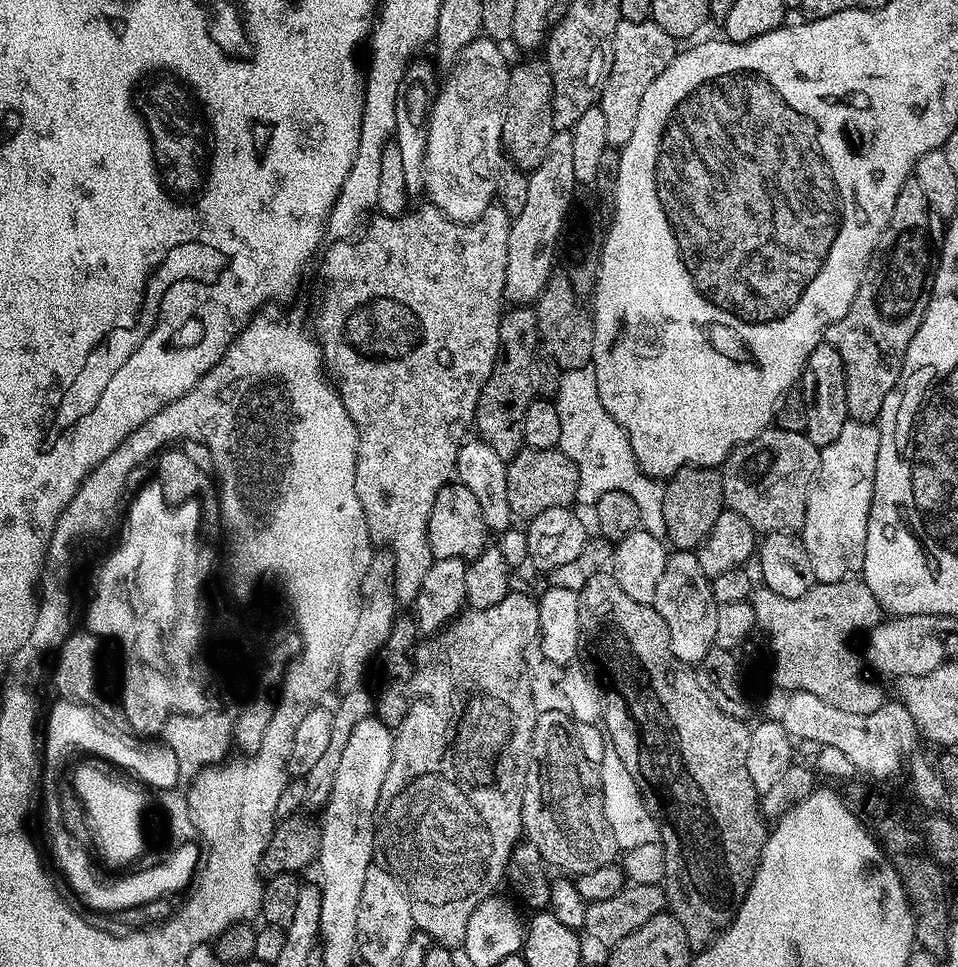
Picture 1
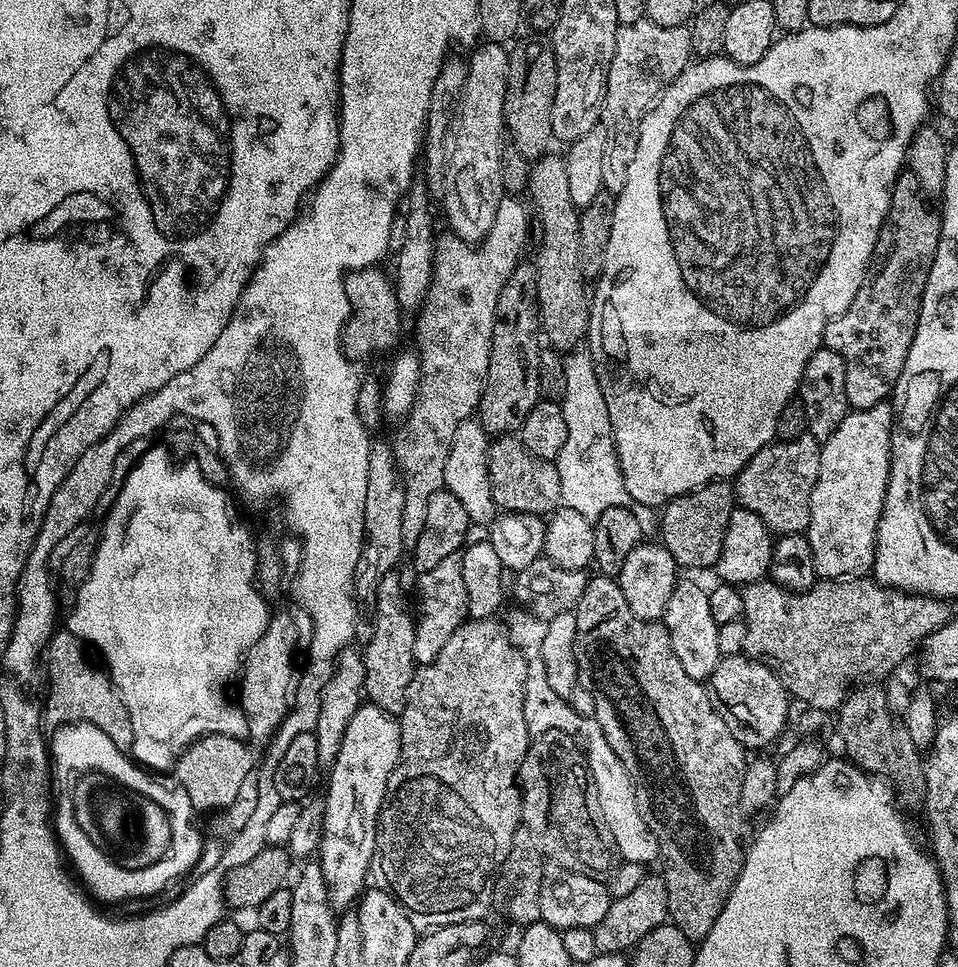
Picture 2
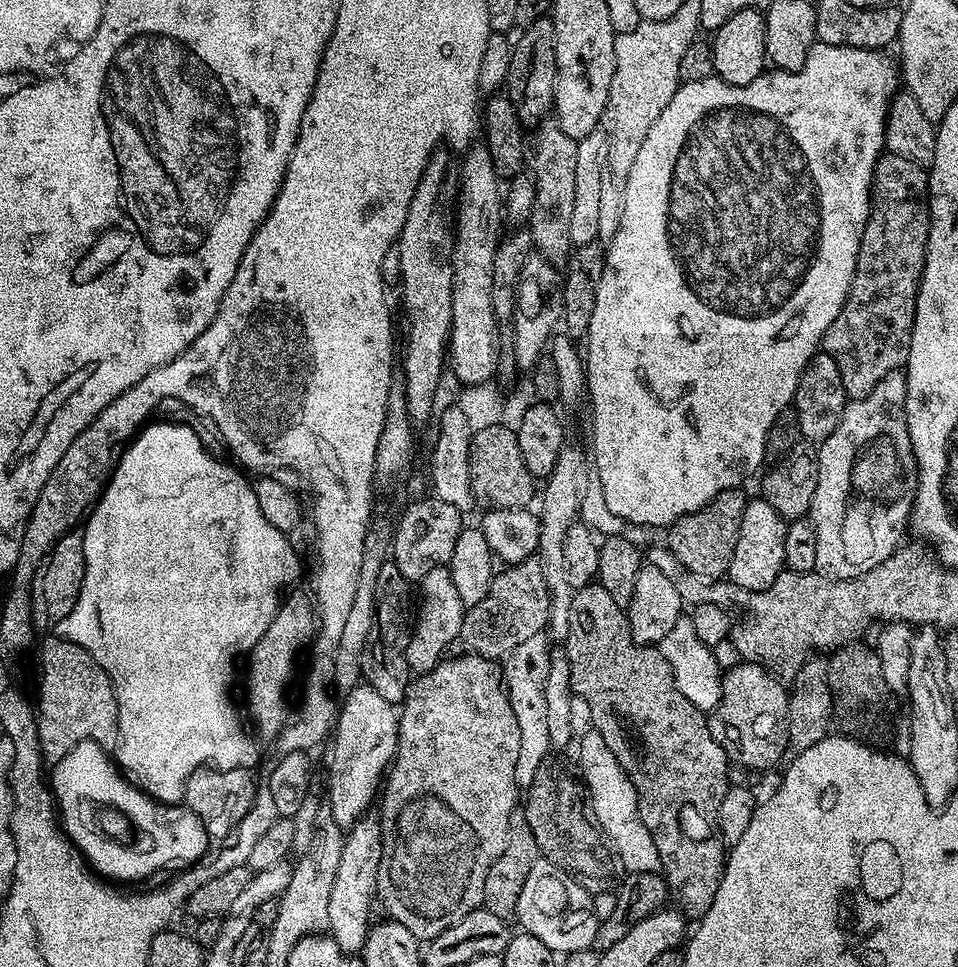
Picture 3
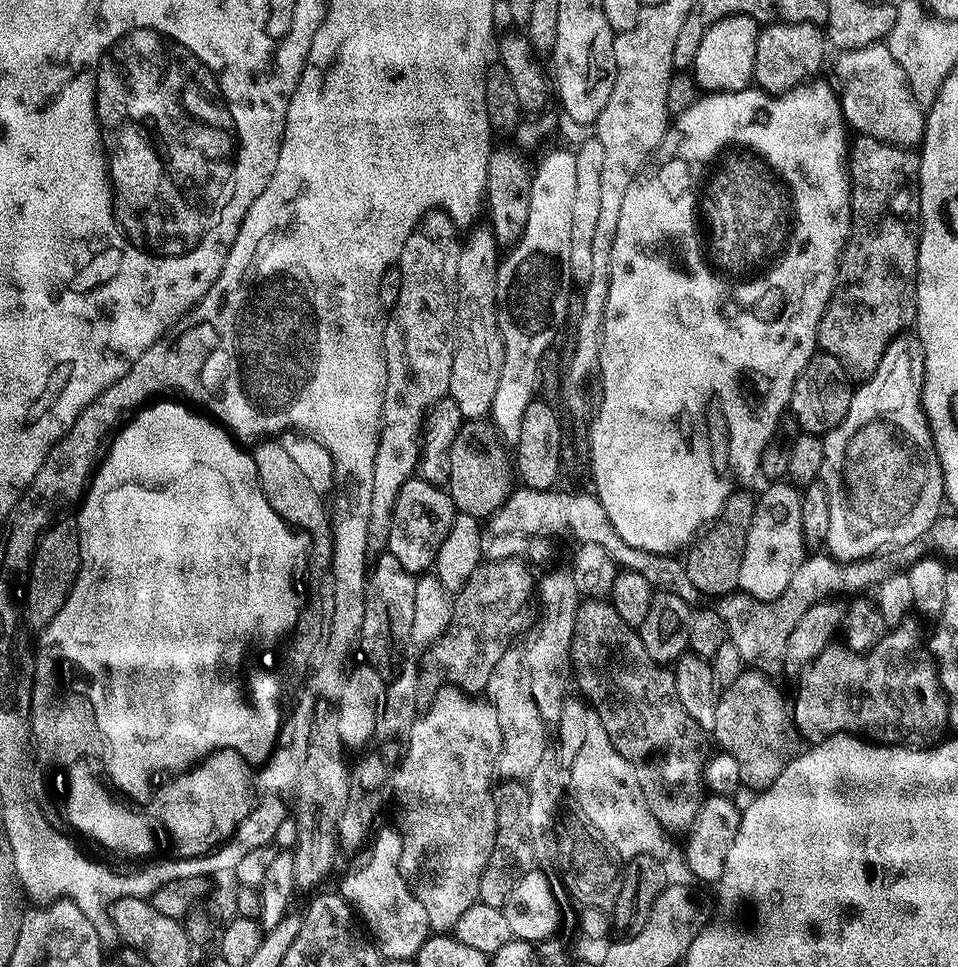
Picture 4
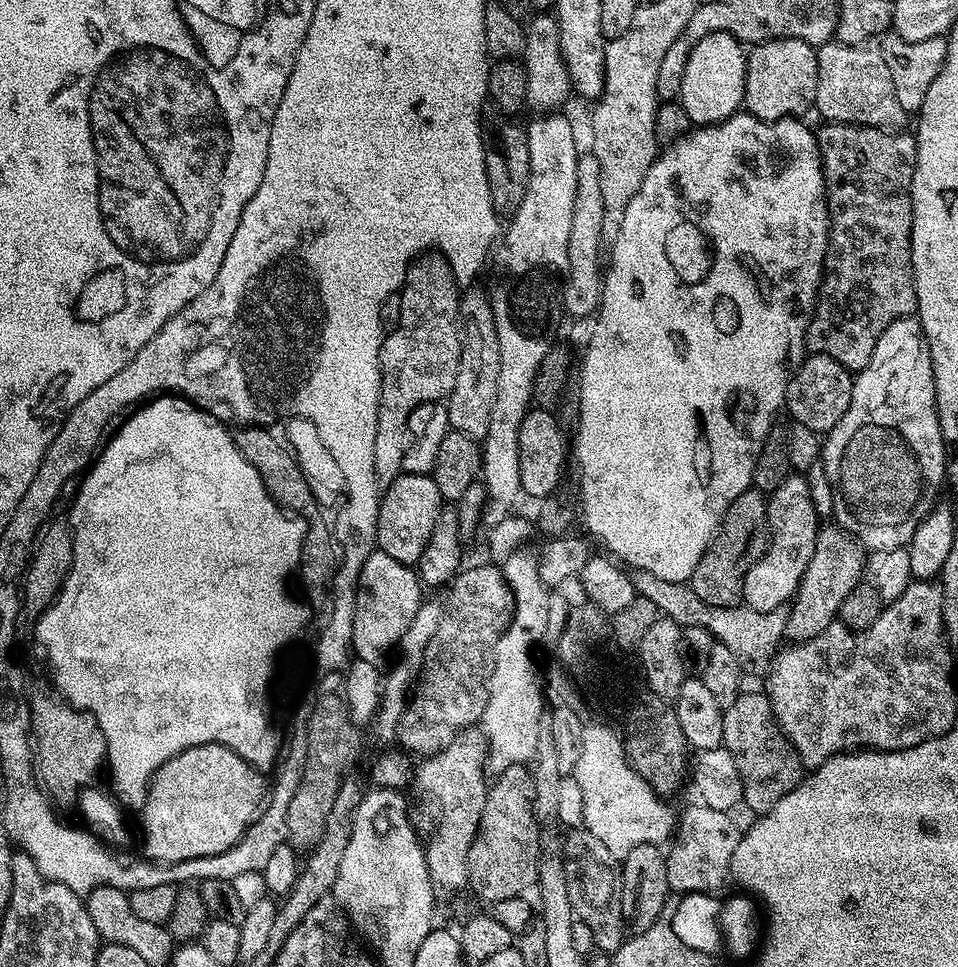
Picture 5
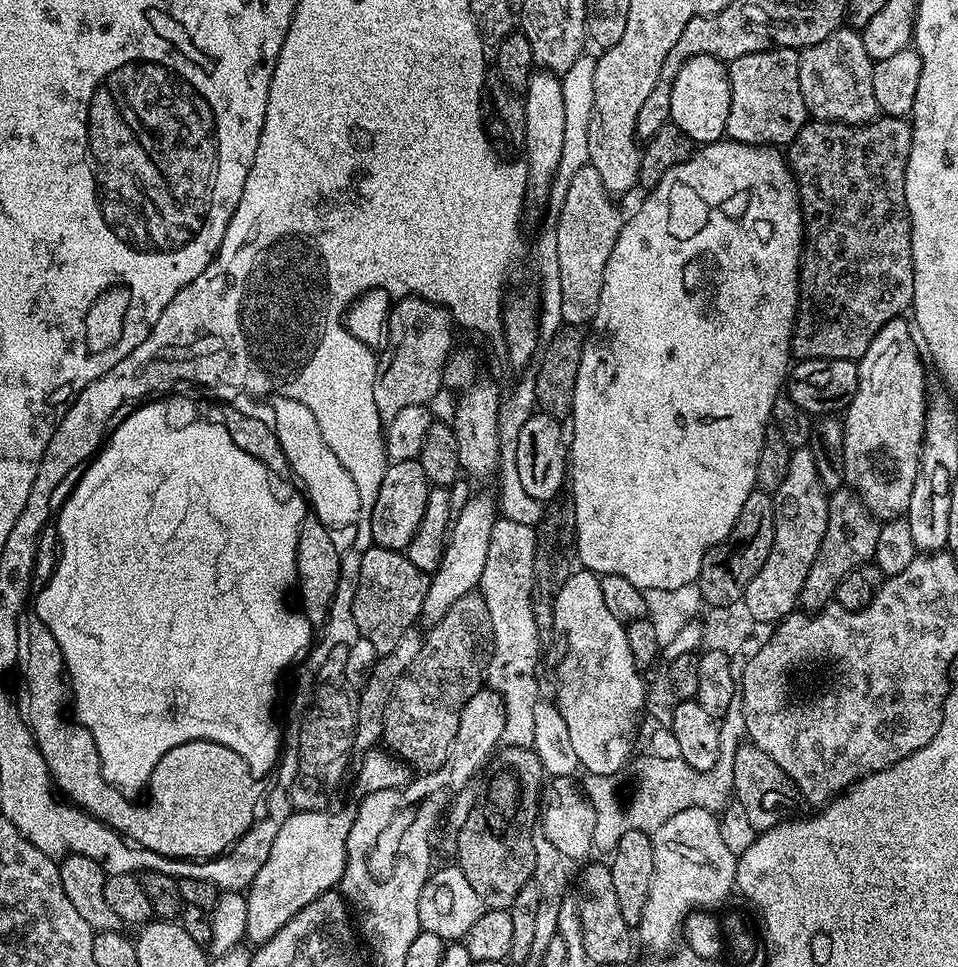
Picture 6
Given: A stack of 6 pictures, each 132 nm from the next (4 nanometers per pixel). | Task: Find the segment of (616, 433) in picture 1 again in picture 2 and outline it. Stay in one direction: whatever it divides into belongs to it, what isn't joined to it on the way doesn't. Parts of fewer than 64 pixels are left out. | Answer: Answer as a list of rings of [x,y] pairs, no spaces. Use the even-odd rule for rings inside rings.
[[[572,350],[563,357],[564,373],[566,374],[566,394],[563,398],[564,413],[566,414],[566,446],[562,446],[559,456],[554,463],[560,475],[560,499],[563,507],[578,510],[578,514],[595,518],[601,509],[619,505],[628,496],[624,485],[624,475],[620,473],[620,460],[614,451],[612,439],[612,423],[606,410],[606,402],[602,398],[602,386],[598,382],[596,363],[592,360],[591,352],[587,350]]]

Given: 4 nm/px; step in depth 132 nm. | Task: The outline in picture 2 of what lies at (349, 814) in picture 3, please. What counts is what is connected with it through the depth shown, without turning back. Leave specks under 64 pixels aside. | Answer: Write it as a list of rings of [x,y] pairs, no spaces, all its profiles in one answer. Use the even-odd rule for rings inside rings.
[[[371,702],[361,703],[360,708],[350,718],[346,734],[342,734],[342,746],[335,762],[330,766],[328,793],[322,798],[325,809],[365,808],[364,848],[336,848],[336,824],[330,818],[323,821],[323,835],[320,837],[318,863],[326,878],[333,909],[344,910],[347,904],[355,905],[365,891],[364,879],[368,868],[373,867],[376,854],[376,819],[386,794],[386,782],[400,760],[400,722],[393,713],[382,710]]]

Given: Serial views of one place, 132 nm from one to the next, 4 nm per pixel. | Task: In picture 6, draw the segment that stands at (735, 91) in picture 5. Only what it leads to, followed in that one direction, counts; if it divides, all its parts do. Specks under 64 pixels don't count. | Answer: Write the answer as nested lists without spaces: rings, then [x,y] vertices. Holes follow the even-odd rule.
[[[695,56],[678,70],[670,90],[670,120],[697,145],[725,139],[730,118],[730,78],[728,64],[717,56]]]

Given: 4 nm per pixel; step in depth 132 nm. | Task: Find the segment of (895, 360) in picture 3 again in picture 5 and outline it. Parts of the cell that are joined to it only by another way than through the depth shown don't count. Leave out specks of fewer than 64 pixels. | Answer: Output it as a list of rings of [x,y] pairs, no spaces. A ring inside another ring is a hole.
[[[828,122],[823,125],[824,129],[819,129],[818,143],[820,145],[820,158],[824,166],[824,191],[828,202],[828,214],[830,217],[830,227],[828,229],[828,253],[824,256],[824,274],[820,282],[820,291],[816,307],[812,309],[812,320],[808,323],[808,339],[806,341],[807,347],[813,353],[821,356],[829,356],[834,358],[834,362],[838,362],[849,372],[855,374],[862,371],[870,362],[870,358],[874,354],[874,346],[878,346],[878,338],[882,338],[882,334],[886,330],[886,326],[890,326],[896,320],[901,320],[907,316],[913,315],[916,312],[916,279],[912,273],[912,179],[914,178],[914,166],[916,165],[916,137],[911,131],[907,130],[885,130],[878,127],[865,127],[863,124],[845,124]]]

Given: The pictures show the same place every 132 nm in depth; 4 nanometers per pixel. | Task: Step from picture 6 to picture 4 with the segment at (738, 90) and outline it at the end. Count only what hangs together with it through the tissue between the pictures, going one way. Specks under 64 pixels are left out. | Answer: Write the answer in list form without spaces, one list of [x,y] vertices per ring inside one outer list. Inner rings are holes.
[[[769,24],[761,27],[758,54],[754,54],[752,78],[755,87],[772,96],[781,96],[791,88],[811,81],[824,64],[824,48],[825,33],[815,24]]]

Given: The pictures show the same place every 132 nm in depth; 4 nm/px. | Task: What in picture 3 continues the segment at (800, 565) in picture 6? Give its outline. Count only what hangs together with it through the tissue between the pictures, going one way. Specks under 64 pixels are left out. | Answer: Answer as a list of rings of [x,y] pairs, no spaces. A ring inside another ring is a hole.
[[[762,498],[749,499],[746,510],[742,514],[742,526],[738,530],[738,542],[734,545],[734,558],[730,558],[727,579],[742,590],[750,590],[751,592],[761,592],[774,586],[778,574],[785,571],[787,529],[788,525],[784,517],[778,514],[778,510],[770,502],[766,502]]]

